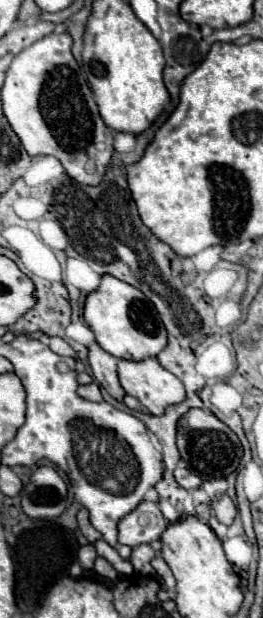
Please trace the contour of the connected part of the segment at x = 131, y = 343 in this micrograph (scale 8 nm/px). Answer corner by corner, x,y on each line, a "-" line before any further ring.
103,274
99,288
87,294
83,316
93,330
97,344
115,358
143,360
149,356
157,356
167,344
167,332
155,306
151,320
151,300
141,290
115,278
113,274

